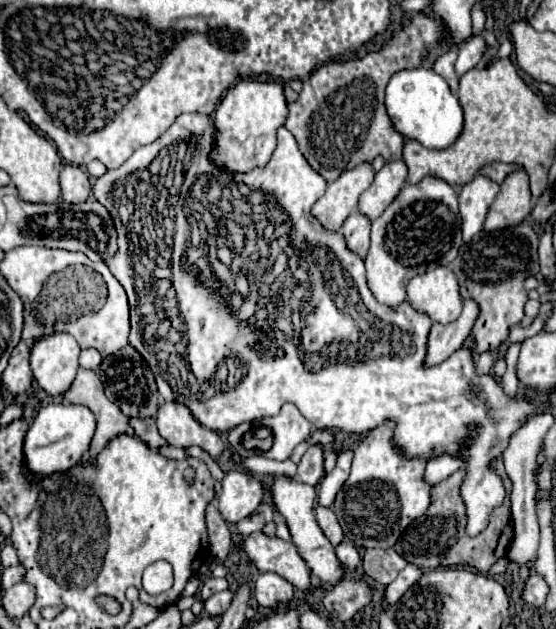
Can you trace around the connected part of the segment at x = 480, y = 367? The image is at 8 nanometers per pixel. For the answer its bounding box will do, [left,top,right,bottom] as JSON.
[476,353,494,375]

